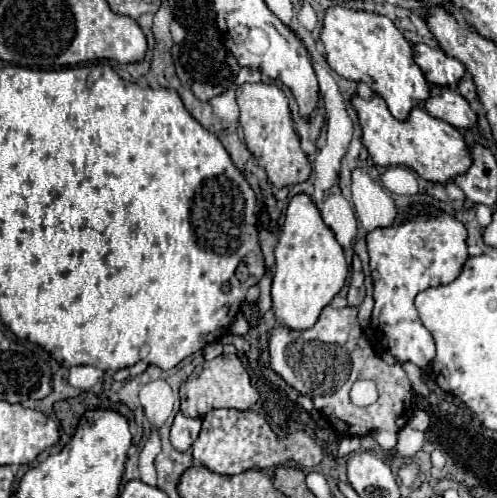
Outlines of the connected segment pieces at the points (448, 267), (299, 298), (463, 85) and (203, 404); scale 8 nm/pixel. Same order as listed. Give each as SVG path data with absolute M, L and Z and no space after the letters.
M413 204L413 210L415 214L409 220L367 234L375 300L371 324L397 360L409 360L423 368L435 358L435 340L415 310L415 296L431 286L443 286L459 278L459 270L463 270L469 254L467 228L457 218L427 204Z
M305 194L293 196L287 206L285 226L275 248L275 274L271 286L275 320L289 330L309 330L321 310L339 294L347 280L347 262L343 248L333 232L323 224L313 200Z
M467 74L461 82L459 82L459 88L457 88L457 92L465 98L465 100L469 100L469 102L475 102L477 100L477 90L475 90L475 84L473 84L473 78Z
M221 354L209 362L203 362L181 386L181 412L191 418L203 418L213 408L237 408L251 410L259 400L257 388L253 388L247 370L235 354Z

